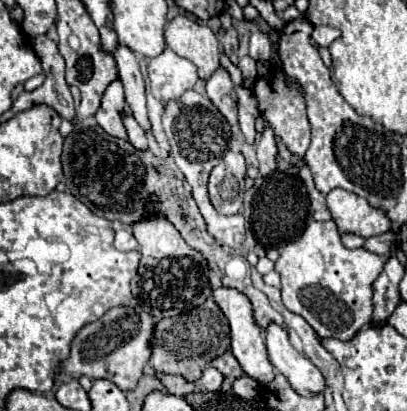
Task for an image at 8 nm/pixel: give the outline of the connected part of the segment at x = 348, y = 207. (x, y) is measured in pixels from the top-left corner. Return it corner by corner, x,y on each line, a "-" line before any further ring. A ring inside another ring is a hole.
331,190
327,194
327,208
341,234
353,232
369,238
391,230
391,220
383,210
375,210
365,198
359,198
349,190

